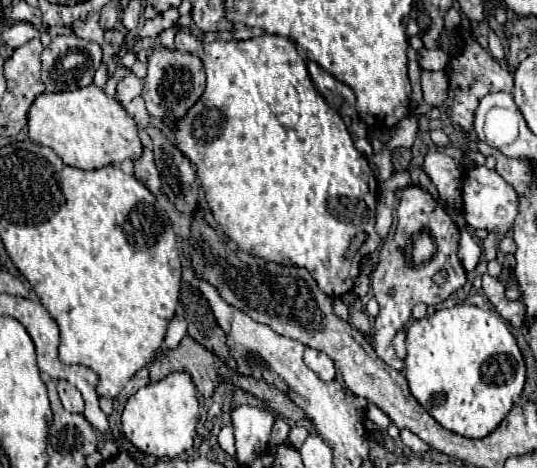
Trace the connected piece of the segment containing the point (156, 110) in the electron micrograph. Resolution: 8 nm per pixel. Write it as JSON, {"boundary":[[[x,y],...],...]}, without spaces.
{"boundary":[[[155,44],[151,48],[151,54],[147,56],[147,76],[143,82],[143,100],[151,116],[163,120],[165,126],[171,126],[171,118],[179,120],[203,94],[205,90],[205,70],[203,62],[189,52],[181,50],[167,50],[161,44]]]}

